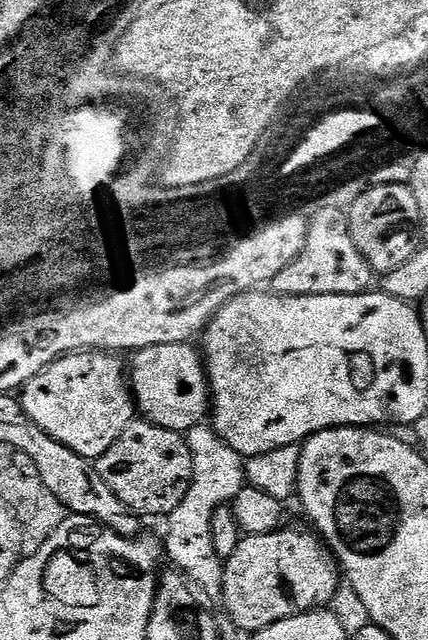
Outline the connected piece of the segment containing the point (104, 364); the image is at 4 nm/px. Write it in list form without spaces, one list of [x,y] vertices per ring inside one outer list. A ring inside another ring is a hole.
[[[97,350],[72,352],[54,360],[21,388],[22,409],[56,442],[68,446],[85,460],[98,461],[136,416],[136,405],[127,385],[125,388],[118,380],[94,380],[94,372],[120,371],[122,364],[118,360],[121,359],[117,355]]]

